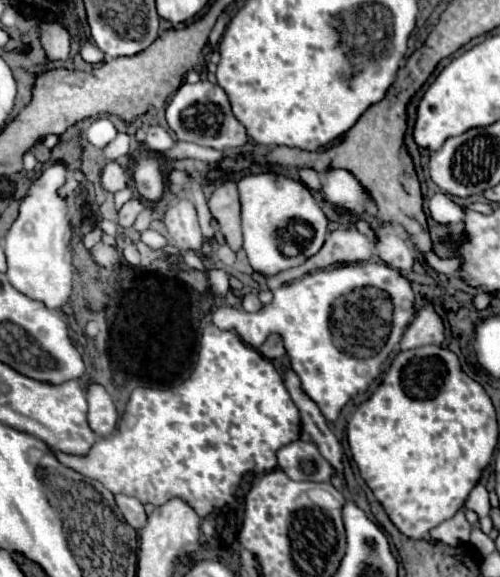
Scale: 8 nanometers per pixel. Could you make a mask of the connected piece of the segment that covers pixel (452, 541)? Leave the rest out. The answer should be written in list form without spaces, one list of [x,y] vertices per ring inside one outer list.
[[[460,508],[452,518],[448,518],[448,522],[442,522],[440,526],[432,528],[428,534],[432,540],[438,540],[438,542],[444,542],[450,546],[456,546],[460,542],[468,542],[470,524],[464,518],[464,508]]]

